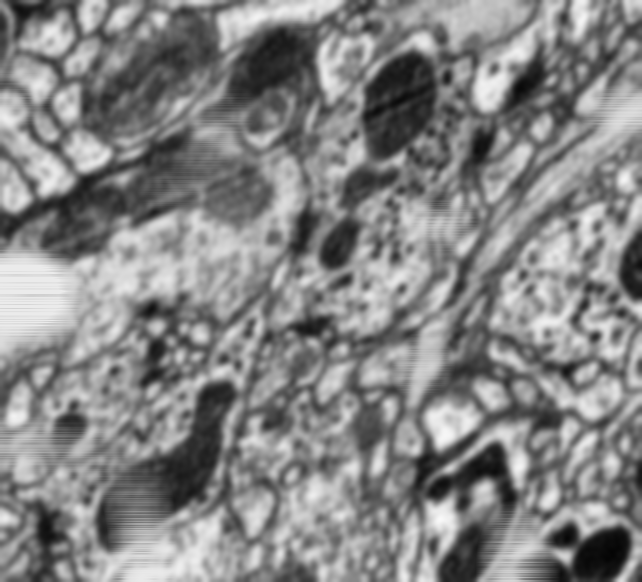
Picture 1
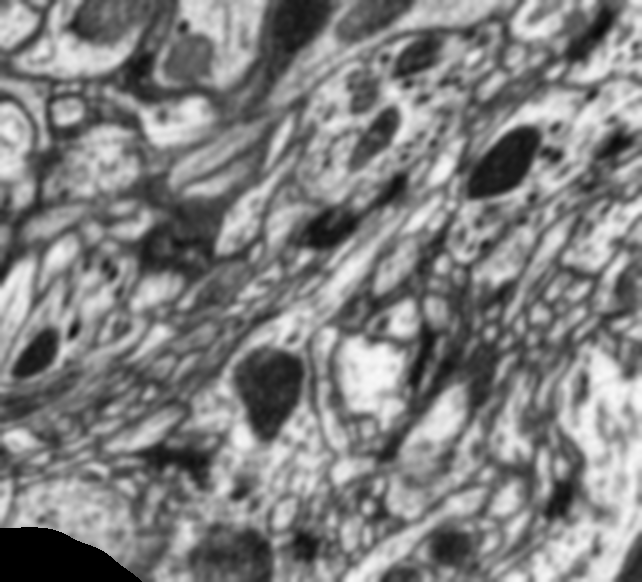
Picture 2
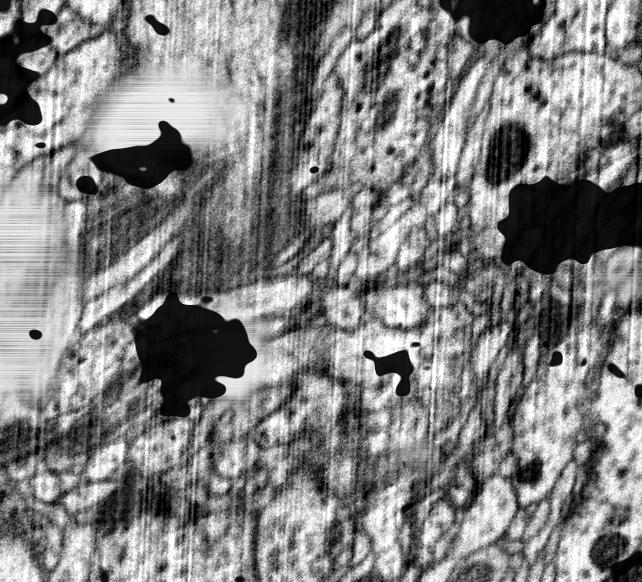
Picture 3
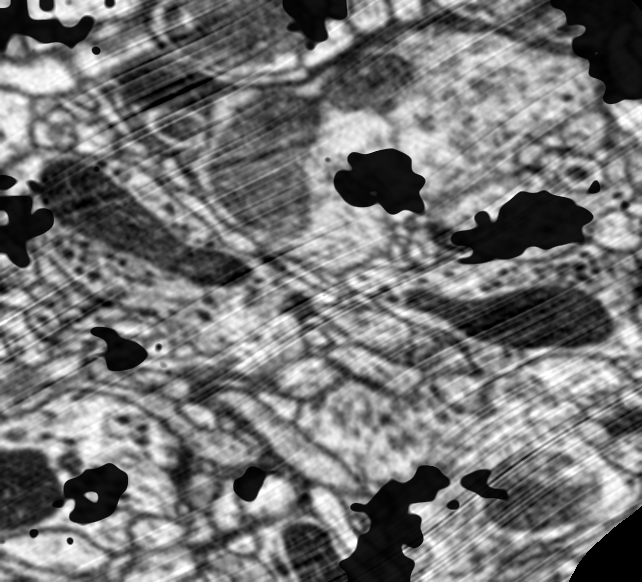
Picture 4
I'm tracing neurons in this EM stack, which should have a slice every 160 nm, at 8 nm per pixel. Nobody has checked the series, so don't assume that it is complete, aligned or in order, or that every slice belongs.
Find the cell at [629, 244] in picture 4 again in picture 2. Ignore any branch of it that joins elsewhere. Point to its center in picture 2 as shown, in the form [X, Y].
[12, 303]

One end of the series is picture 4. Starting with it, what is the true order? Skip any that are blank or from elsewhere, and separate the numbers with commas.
4, 1, 2, 3

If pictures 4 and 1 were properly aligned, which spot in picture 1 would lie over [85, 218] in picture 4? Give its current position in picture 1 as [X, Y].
[403, 113]

